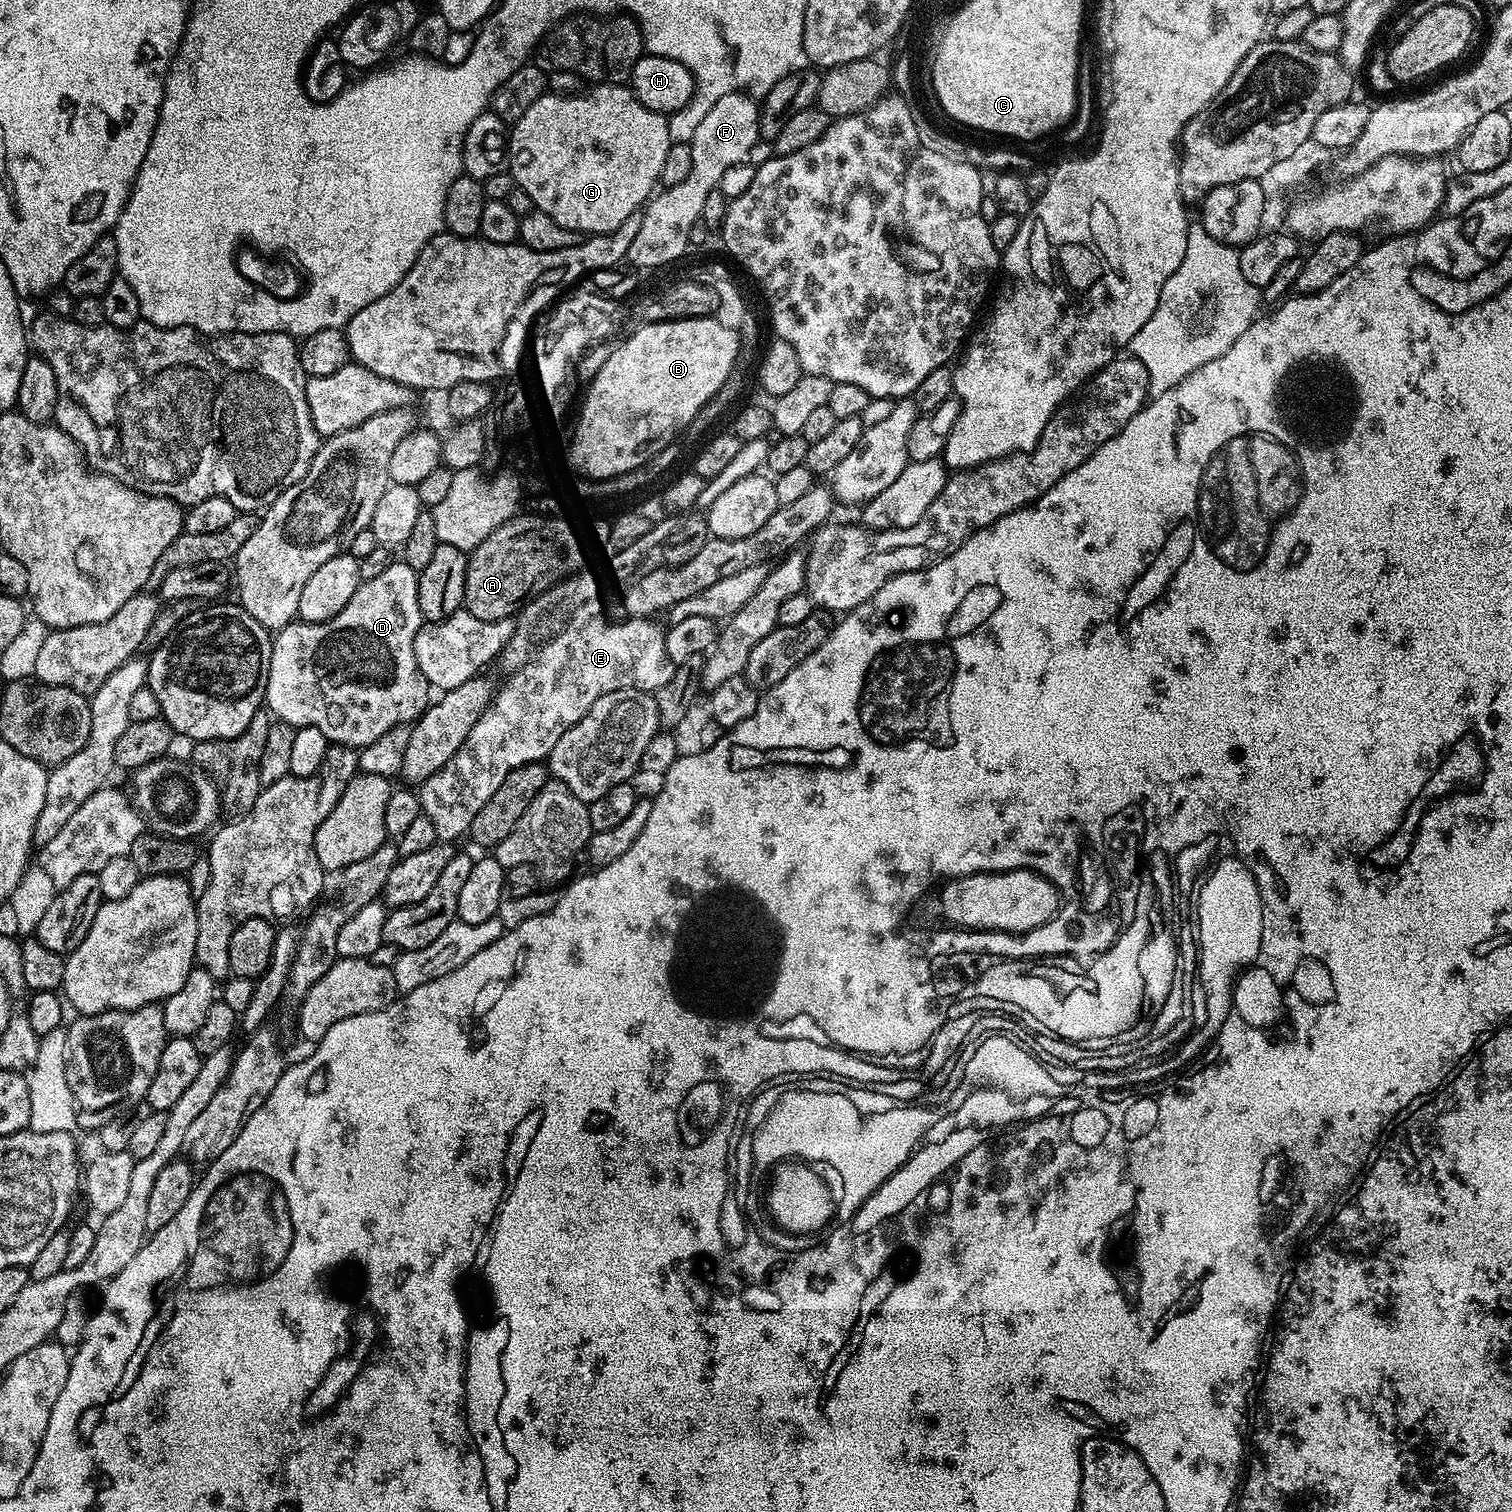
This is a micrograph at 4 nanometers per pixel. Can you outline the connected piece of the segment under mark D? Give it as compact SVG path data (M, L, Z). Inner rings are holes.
M405 562L388 564L377 576L372 576L369 580L367 577L361 582L358 590L354 590L354 598L350 598L350 602L346 602L346 606L342 606L342 610L338 610L338 614L334 614L334 618L330 618L321 624L285 623L285 628L280 633L275 633L272 636L272 657L270 658L270 670L268 671L268 685L264 695L267 711L279 723L291 724L295 729L314 726L318 730L322 730L322 734L326 734L326 738L333 745L344 745L357 750L376 744L378 738L382 738L387 732L392 732L401 726L411 725L419 719L420 715L428 709L430 703L428 679L422 674L422 670L418 670L418 662L414 658L414 634L418 634L422 623L420 607L418 606L419 581L420 577L413 565Z

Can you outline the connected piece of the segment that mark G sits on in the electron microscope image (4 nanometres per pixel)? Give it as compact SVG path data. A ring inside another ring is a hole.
M596 84L589 88L592 89L582 93L581 96L545 94L542 98L538 98L538 102L534 102L534 106L530 106L530 110L526 114L522 114L524 119L524 156L540 156L540 160L544 160L544 152L548 152L548 160L552 160L552 152L556 152L556 156L560 156L560 160L556 160L556 164L520 164L520 168L528 168L528 172L540 172L540 176L520 176L516 183L528 180L528 184L532 184L532 188L527 188L523 195L528 200L532 200L531 207L535 211L550 214L550 218L554 218L564 227L575 228L584 234L611 234L614 230L618 230L618 226L622 226L622 222L626 222L626 218L637 215L647 205L653 193L657 191L662 166L666 163L666 154L673 142L668 129L669 117L663 112L652 112L646 106L642 106L642 102L638 102L638 98L632 93L631 87L623 84ZM544 132L548 132L548 136L556 136L556 132L568 132L568 136L572 136L572 148L568 148L568 144L564 144L564 148L560 148L560 144L556 144L556 140L544 140Z

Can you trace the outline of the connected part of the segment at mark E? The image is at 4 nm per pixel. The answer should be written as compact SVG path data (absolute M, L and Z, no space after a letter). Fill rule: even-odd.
M581 570L575 574L565 575L557 584L549 586L545 592L537 591L519 609L518 615L514 620L512 636L508 639L502 651L502 661L512 673L508 676L508 681L504 685L495 689L492 701L488 709L478 718L478 722L474 722L474 730L470 730L470 734L466 738L466 742L462 742L462 746L458 750L458 754L454 754L454 758L450 758L450 762L446 762L446 766L442 766L442 770L438 770L432 776L431 783L437 784L440 788L448 788L449 796L444 796L440 800L440 804L444 808L448 808L448 820L454 824L469 823L470 817L478 814L478 810L482 810L482 806L486 806L486 802L490 802L490 794L494 794L494 790L498 790L498 786L502 786L502 782L506 782L506 778L514 770L518 770L518 766L526 766L527 764L539 764L547 761L548 756L554 750L554 746L558 746L558 738L562 738L562 734L566 734L566 730L570 730L570 726L574 726L585 714L590 710L590 706L594 706L594 702L598 702L598 698L602 698L602 694L610 694L614 690L622 690L623 688L637 688L643 692L657 693L662 686L671 684L677 679L678 668L677 661L672 660L668 653L668 642L666 639L665 629L660 629L655 624L656 620L652 618L623 618L617 624L607 624L604 621L604 600L600 597L600 584L596 581L596 576L587 570Z

